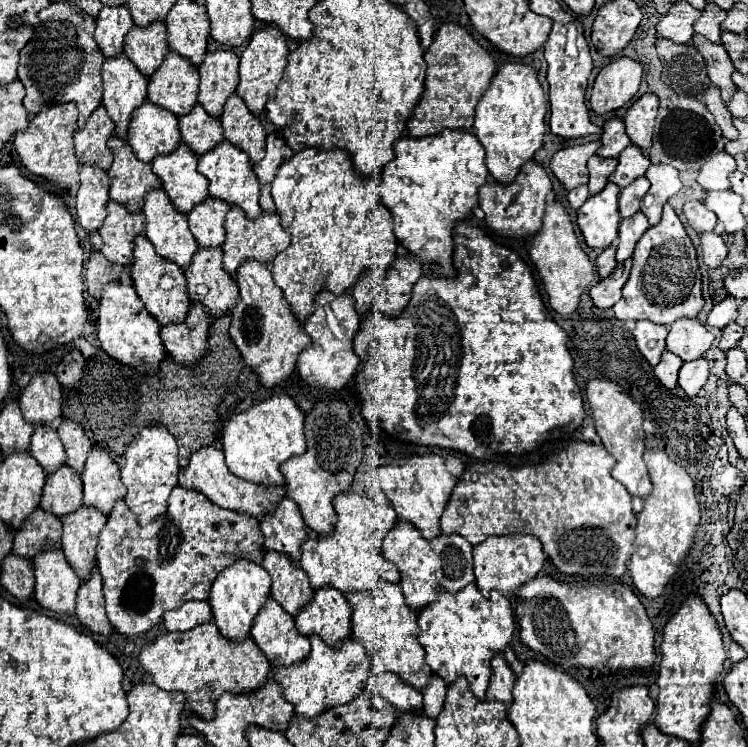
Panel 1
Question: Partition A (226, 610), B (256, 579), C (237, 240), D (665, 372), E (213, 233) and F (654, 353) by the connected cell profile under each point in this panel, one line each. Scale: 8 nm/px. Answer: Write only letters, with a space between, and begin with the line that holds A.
A B
C
D
E
F

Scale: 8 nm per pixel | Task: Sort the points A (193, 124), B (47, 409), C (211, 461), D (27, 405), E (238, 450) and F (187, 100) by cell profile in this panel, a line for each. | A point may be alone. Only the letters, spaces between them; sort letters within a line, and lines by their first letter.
A
B D
C
E
F

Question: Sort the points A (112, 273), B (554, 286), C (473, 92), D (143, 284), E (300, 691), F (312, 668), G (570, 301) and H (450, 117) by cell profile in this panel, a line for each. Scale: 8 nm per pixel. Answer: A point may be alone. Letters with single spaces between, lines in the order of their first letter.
A
B G
C H
D
E F

